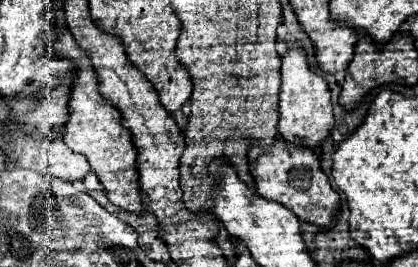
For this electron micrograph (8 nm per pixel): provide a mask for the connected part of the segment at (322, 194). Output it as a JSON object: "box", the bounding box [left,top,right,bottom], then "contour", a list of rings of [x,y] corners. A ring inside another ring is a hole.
{"box":[249,137,339,229],"contour":[[[281,137],[275,139],[273,147],[249,149],[249,169],[255,179],[257,193],[267,201],[281,203],[291,209],[301,221],[319,225],[321,229],[333,229],[339,219],[339,195],[329,185],[327,175],[319,167],[319,159],[311,149],[295,147]]]}

